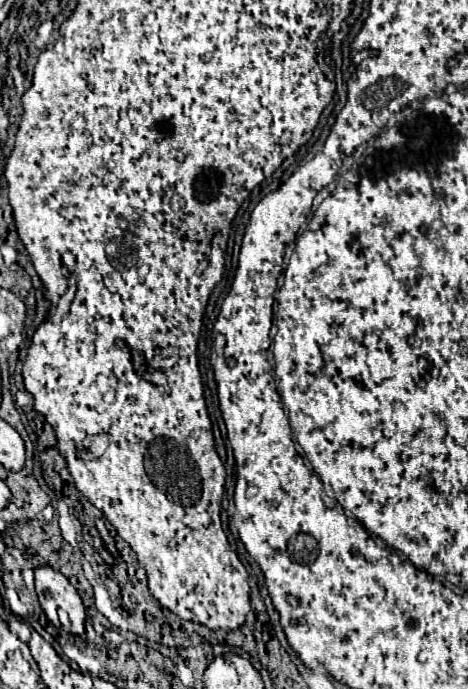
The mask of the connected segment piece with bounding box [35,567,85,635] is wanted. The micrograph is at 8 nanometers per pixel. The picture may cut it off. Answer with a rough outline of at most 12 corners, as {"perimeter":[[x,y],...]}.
{"perimeter":[[51,567],[35,569],[35,589],[49,621],[57,609],[71,633],[85,633],[85,607],[77,589]]}

